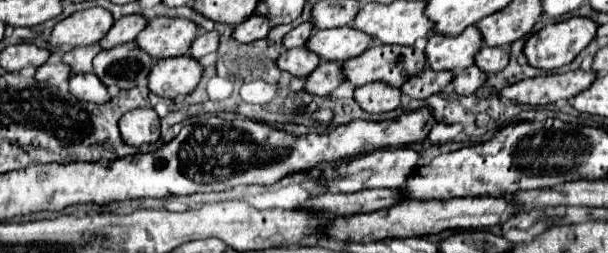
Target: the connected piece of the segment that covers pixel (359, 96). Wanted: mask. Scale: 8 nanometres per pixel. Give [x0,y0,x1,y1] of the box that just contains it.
[355,85,401,113]

